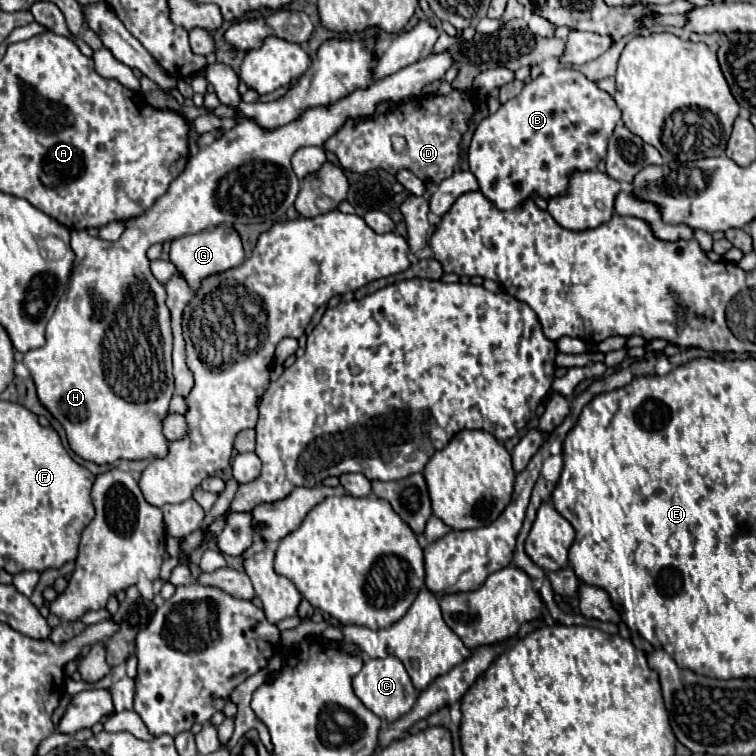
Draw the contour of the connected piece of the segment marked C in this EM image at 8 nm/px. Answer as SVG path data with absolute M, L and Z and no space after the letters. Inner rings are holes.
M395 656L365 660L363 670L353 678L353 690L355 690L355 696L365 704L365 708L369 708L381 720L387 720L387 722L395 722L401 716L409 714L417 700L417 692L411 684L411 678L405 666L401 664L401 660L397 660Z

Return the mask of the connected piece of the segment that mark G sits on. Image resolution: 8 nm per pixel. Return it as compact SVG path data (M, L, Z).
M217 226L201 234L181 236L171 242L169 256L171 262L177 266L177 272L181 272L181 278L189 284L191 292L197 292L197 288L201 288L201 280L215 276L217 272L227 272L229 268L237 268L237 264L245 262L241 238L233 232L231 226Z

